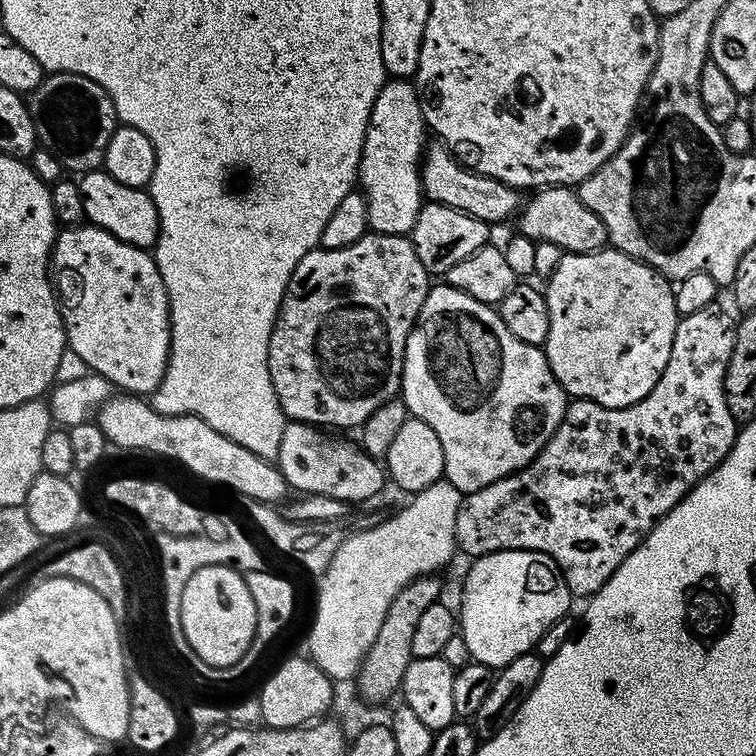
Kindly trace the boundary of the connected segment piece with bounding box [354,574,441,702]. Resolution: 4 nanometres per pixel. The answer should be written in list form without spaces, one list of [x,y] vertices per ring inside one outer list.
[[[436,574],[419,576],[406,586],[402,586],[394,602],[390,602],[390,610],[386,610],[386,618],[382,618],[378,638],[374,638],[370,650],[364,655],[364,660],[360,664],[360,671],[354,677],[359,695],[365,701],[384,702],[387,701],[387,696],[397,695],[400,692],[400,683],[406,674],[406,666],[410,666],[414,658],[412,655],[414,630],[418,627],[426,606],[437,603],[441,599],[440,578]]]

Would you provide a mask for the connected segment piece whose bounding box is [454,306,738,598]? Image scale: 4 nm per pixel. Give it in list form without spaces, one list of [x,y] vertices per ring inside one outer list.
[[[720,307],[703,308],[694,314],[680,316],[677,319],[670,362],[666,362],[666,370],[662,370],[662,378],[658,378],[654,390],[650,390],[650,394],[646,394],[644,400],[625,408],[607,408],[593,400],[573,399],[567,410],[564,411],[564,417],[556,433],[546,442],[546,446],[542,446],[542,450],[526,467],[510,473],[506,478],[498,478],[498,482],[490,482],[490,486],[482,486],[482,490],[467,493],[458,506],[458,522],[454,522],[457,549],[461,553],[465,552],[468,558],[506,550],[541,552],[559,566],[573,597],[591,598],[595,596],[597,590],[608,581],[610,574],[614,574],[614,570],[618,570],[618,566],[622,566],[625,558],[647,538],[652,527],[666,513],[674,510],[674,506],[678,506],[678,502],[682,502],[684,495],[695,484],[702,482],[702,478],[706,478],[706,474],[713,472],[722,462],[722,458],[726,458],[726,454],[730,454],[730,450],[734,446],[738,421],[730,414],[730,406],[726,402],[726,393],[724,392],[724,379],[730,362],[730,354],[734,350],[738,320],[735,315],[732,317],[726,309]]]

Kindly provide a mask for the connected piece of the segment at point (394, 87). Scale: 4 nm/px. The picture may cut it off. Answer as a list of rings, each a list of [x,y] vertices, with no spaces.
[[[408,78],[385,79],[370,110],[360,159],[359,191],[364,193],[371,231],[408,236],[418,222],[420,207],[426,203],[420,181],[420,166],[426,147],[426,125],[415,83]]]

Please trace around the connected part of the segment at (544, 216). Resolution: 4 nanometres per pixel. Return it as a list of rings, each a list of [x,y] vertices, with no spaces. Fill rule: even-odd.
[[[545,186],[533,196],[536,197],[523,205],[522,211],[518,216],[518,221],[520,220],[520,228],[518,230],[521,235],[530,237],[531,240],[553,243],[563,248],[565,253],[598,252],[608,244],[606,226],[602,222],[602,218],[598,218],[598,214],[594,214],[594,210],[590,210],[590,206],[586,206],[582,202],[579,191],[573,190],[568,186]]]

